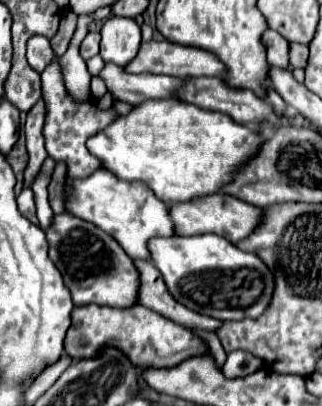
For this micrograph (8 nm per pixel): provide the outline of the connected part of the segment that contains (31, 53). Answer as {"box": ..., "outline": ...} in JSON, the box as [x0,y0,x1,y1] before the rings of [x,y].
{"box":[26,36,54,72],"outline":[[[32,36],[26,48],[28,48],[28,64],[38,72],[42,72],[54,60],[54,52],[46,36]]]}

